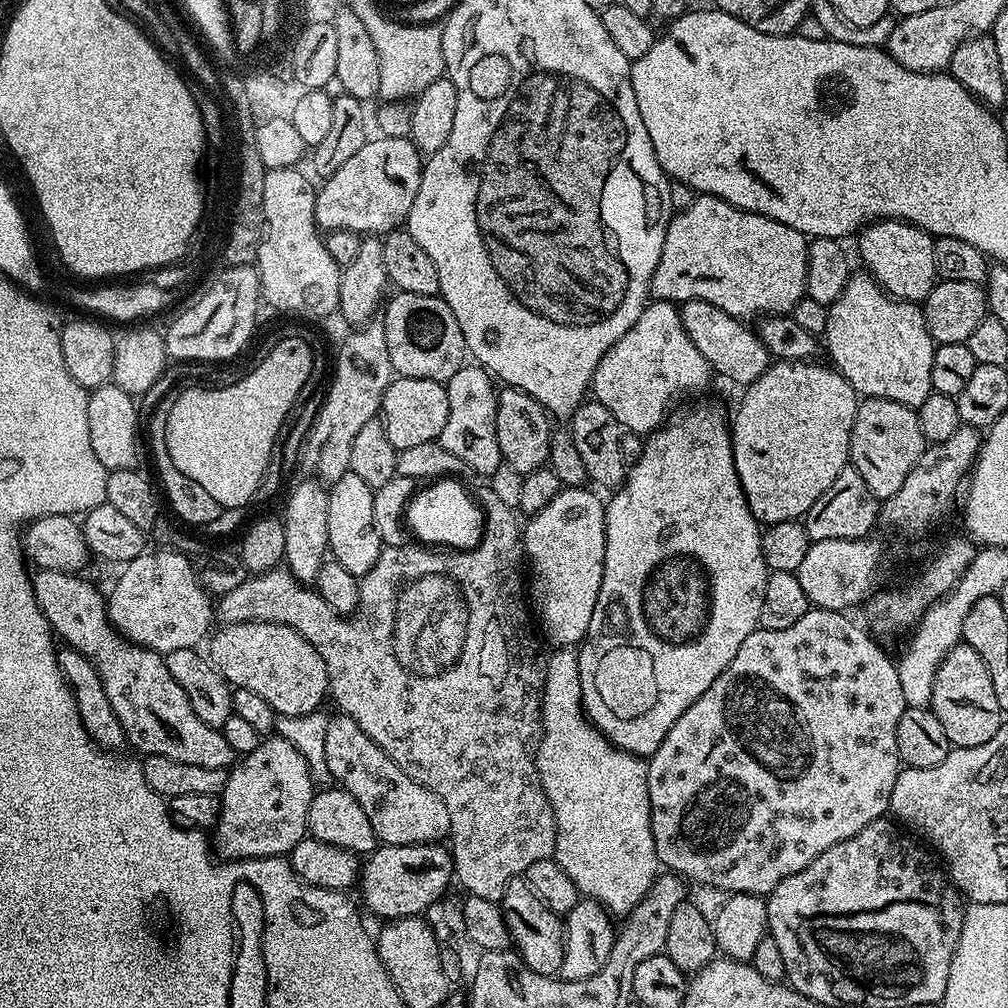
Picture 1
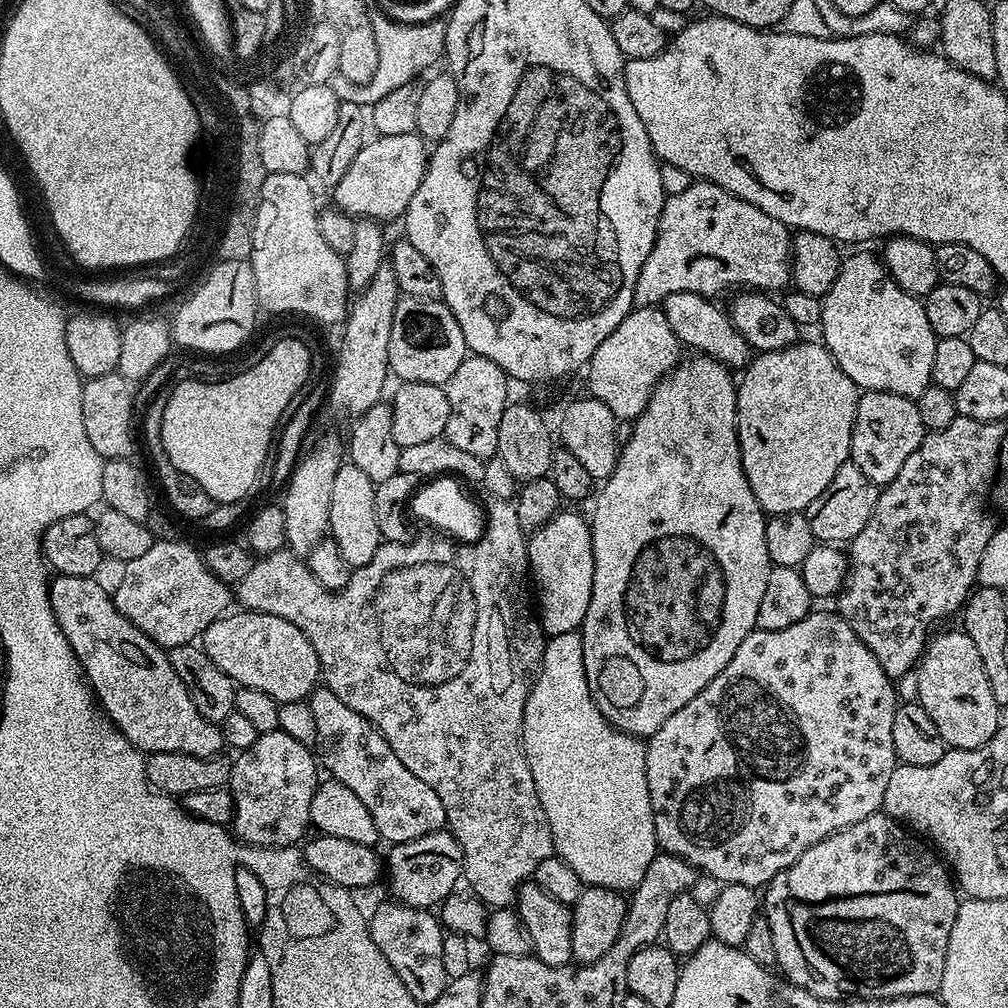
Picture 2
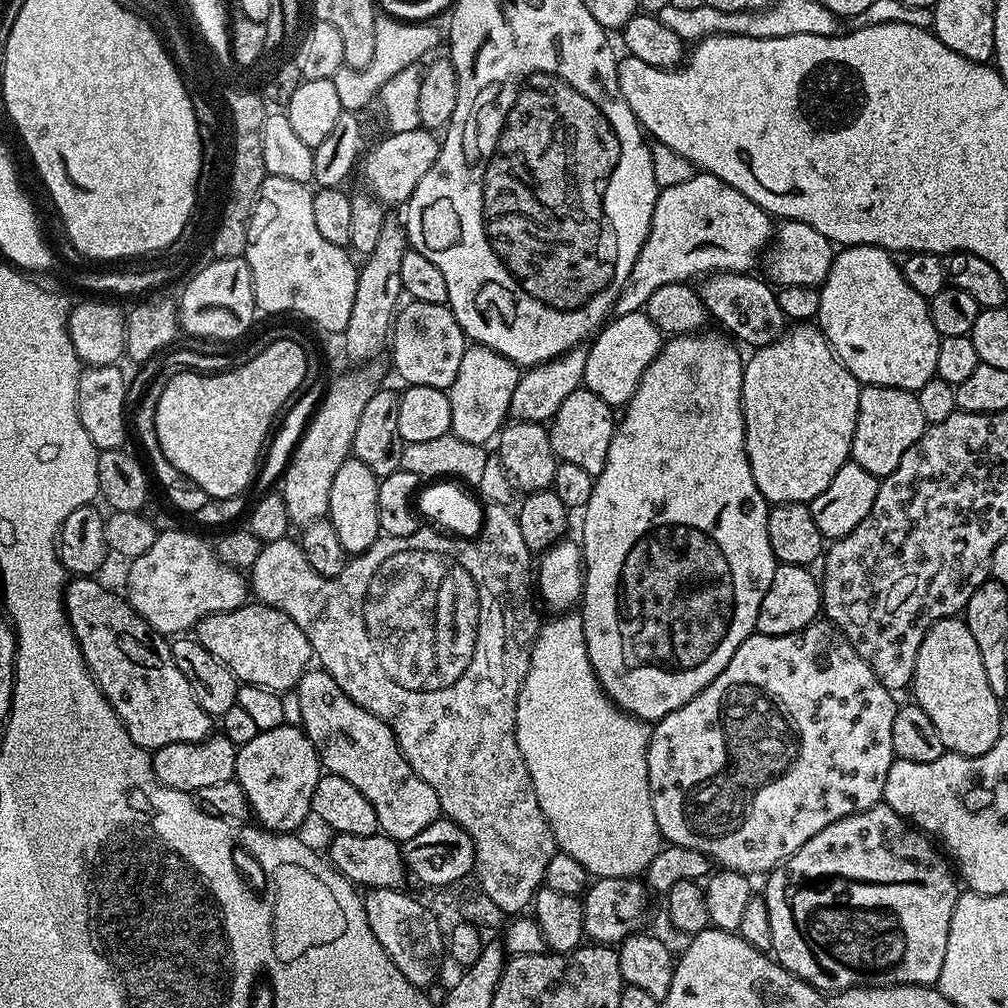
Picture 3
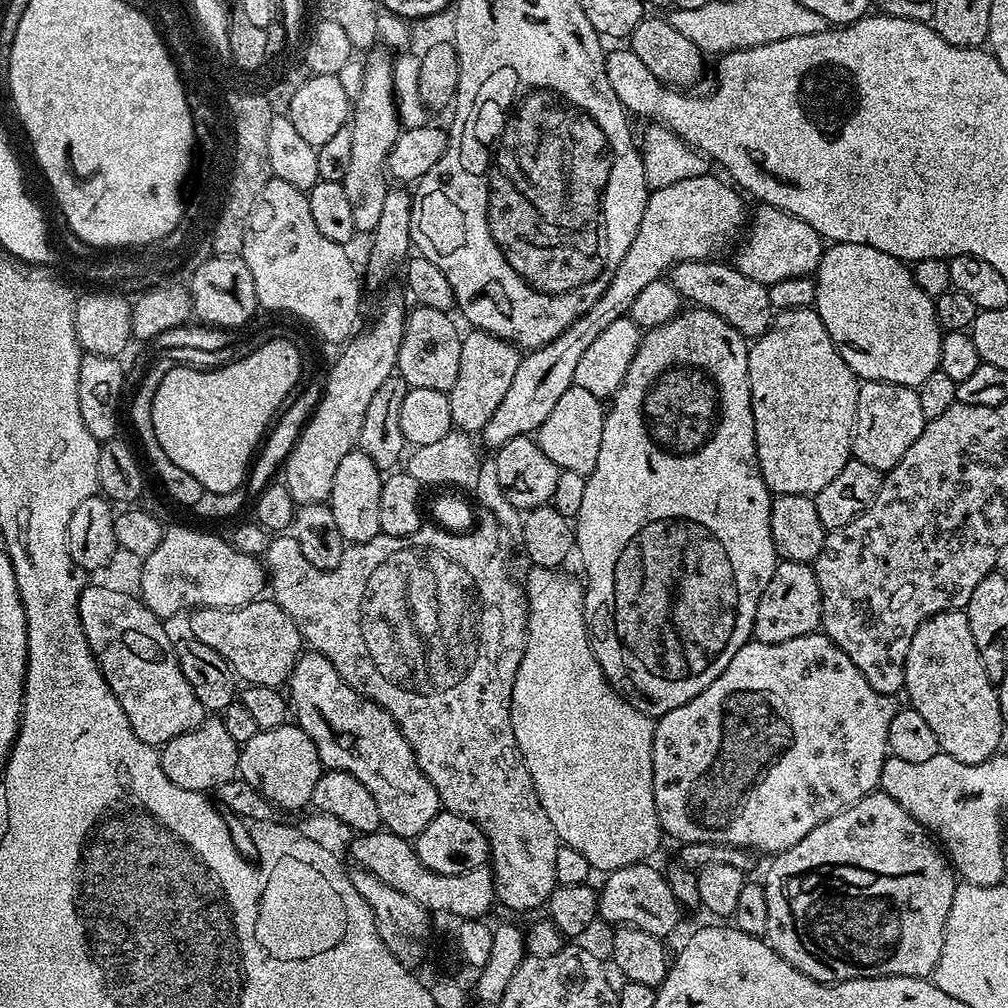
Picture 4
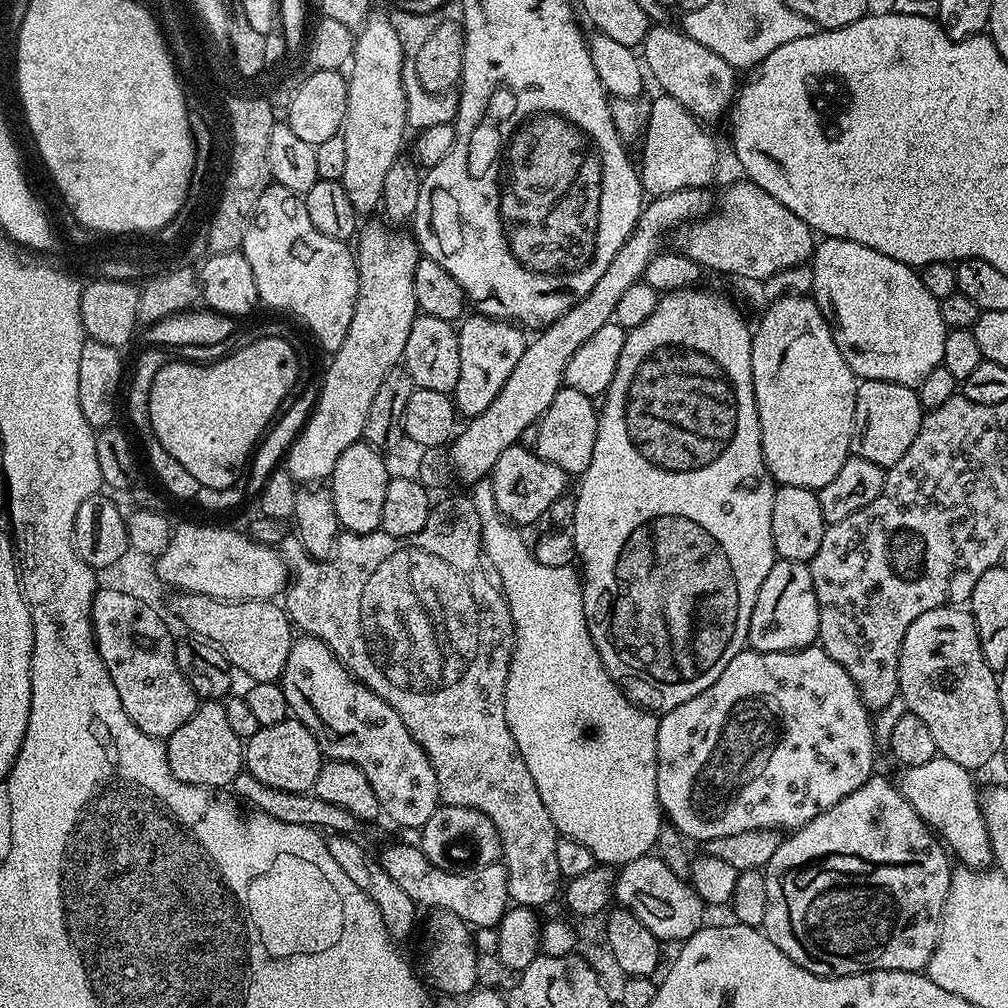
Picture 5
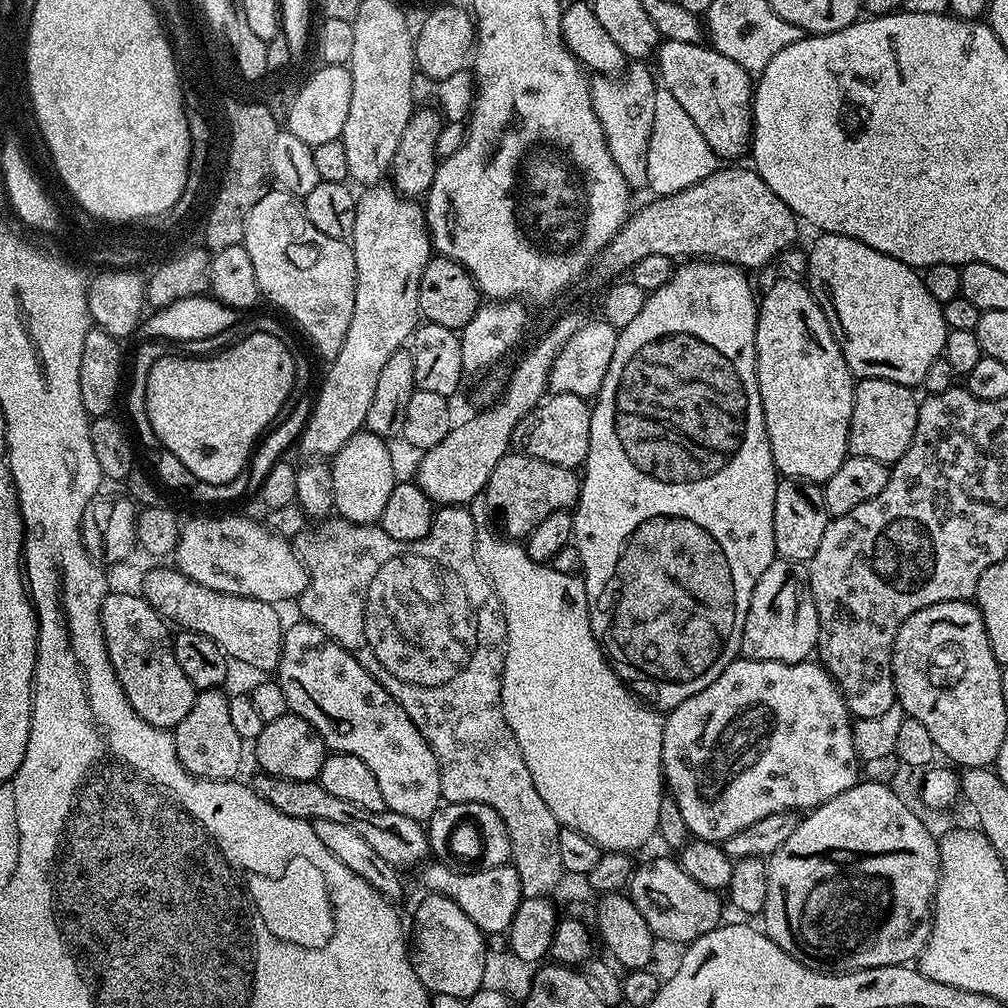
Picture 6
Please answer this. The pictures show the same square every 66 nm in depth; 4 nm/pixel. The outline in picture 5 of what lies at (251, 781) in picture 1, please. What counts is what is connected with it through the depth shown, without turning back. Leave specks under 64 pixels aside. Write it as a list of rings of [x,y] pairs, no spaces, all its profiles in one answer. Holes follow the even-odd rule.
[[[295,718],[278,722],[278,726],[260,727],[244,744],[244,768],[258,782],[274,786],[274,790],[312,792],[316,787],[318,770],[322,763],[320,743],[306,730],[306,726]]]

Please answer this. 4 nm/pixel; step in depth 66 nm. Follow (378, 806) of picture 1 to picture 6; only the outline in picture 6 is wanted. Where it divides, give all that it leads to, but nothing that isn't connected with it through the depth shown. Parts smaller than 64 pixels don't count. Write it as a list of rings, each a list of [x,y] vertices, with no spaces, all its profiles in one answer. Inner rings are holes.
[[[307,622],[299,623],[289,623],[285,627],[280,664],[274,669],[275,679],[282,686],[282,694],[286,694],[289,713],[310,722],[310,726],[314,726],[316,733],[323,738],[325,749],[362,758],[382,789],[387,811],[406,814],[406,818],[421,822],[428,821],[442,803],[440,775],[434,750],[428,745],[426,738],[422,738],[414,722],[410,722],[406,710],[402,710],[396,699],[361,666],[358,658],[338,646],[338,642],[330,639],[318,626]]]

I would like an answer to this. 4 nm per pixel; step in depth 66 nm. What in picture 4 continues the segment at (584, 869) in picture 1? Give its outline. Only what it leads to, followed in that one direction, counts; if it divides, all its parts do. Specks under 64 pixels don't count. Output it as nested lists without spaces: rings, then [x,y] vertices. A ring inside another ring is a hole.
[[[554,568],[527,569],[528,580],[523,581],[524,591],[528,598],[528,645],[524,651],[522,662],[518,666],[518,674],[512,687],[512,729],[518,742],[520,756],[524,759],[526,770],[530,770],[530,778],[534,782],[534,790],[538,794],[538,802],[542,802],[542,810],[546,810],[546,818],[550,818],[550,826],[554,826],[556,837],[561,844],[578,850],[590,862],[593,870],[607,874],[614,870],[622,870],[631,864],[638,864],[649,859],[648,855],[660,844],[662,829],[660,819],[654,806],[654,762],[652,747],[654,746],[654,730],[656,720],[648,713],[635,708],[628,699],[621,696],[606,678],[598,658],[594,658],[594,650],[590,646],[588,627],[584,621],[584,589],[572,576],[567,576],[564,570]]]

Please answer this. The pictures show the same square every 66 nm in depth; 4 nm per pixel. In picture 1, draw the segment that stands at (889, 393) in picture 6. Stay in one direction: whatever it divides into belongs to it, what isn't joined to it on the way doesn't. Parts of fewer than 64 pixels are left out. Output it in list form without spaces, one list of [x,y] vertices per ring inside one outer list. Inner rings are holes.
[[[873,396],[857,403],[850,438],[850,464],[858,470],[858,474],[862,474],[862,482],[870,486],[877,500],[883,502],[898,494],[902,482],[906,482],[906,474],[910,474],[925,447],[916,409],[907,408],[902,402]]]

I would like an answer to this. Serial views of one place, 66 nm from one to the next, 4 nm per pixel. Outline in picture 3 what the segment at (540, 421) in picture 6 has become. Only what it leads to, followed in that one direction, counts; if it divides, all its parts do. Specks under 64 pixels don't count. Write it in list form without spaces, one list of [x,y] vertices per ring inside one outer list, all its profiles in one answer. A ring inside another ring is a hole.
[[[578,387],[562,406],[558,406],[555,416],[547,425],[548,441],[554,450],[557,461],[574,466],[582,466],[586,474],[593,478],[602,474],[602,466],[606,462],[606,454],[610,446],[610,438],[614,431],[613,405],[602,402],[598,394],[586,387]]]

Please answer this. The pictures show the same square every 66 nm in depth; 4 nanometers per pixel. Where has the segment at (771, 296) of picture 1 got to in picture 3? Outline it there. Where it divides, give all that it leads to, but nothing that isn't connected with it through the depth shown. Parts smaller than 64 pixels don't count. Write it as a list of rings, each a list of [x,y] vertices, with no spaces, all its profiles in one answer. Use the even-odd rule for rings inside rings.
[[[700,170],[693,176],[674,186],[666,186],[656,193],[654,214],[650,222],[650,231],[644,245],[638,250],[638,256],[630,270],[630,276],[622,286],[614,309],[616,316],[625,316],[643,309],[644,303],[661,286],[683,284],[703,278],[713,272],[751,273],[757,267],[766,249],[774,240],[774,220],[746,194],[734,190],[716,176]]]

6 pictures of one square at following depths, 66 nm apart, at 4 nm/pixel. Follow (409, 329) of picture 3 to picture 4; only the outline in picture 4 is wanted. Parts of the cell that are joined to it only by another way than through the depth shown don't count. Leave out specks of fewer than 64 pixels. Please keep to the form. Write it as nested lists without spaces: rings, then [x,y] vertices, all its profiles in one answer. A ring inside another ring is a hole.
[[[419,306],[413,309],[413,312],[409,311],[404,317],[404,333],[402,346],[398,350],[396,372],[408,383],[409,388],[448,393],[458,378],[462,332],[456,329],[449,313]]]

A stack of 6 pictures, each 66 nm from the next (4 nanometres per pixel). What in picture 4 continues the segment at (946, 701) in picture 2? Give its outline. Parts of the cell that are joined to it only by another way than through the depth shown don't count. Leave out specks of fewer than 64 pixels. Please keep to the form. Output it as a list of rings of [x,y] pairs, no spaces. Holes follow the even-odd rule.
[[[963,611],[939,612],[918,626],[918,634],[914,634],[914,642],[910,642],[910,654],[906,654],[903,691],[908,692],[907,703],[918,710],[930,730],[934,730],[943,755],[958,758],[958,762],[981,764],[1001,751],[1000,739],[1004,736],[1006,721],[1000,709],[1000,693],[986,674],[982,658],[978,658],[978,646],[974,646],[974,634],[970,634],[970,622]]]

